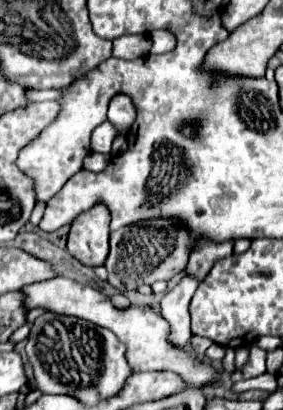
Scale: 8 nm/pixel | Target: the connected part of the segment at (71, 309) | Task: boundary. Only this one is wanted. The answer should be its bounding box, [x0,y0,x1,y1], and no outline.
[22,278,220,386]

